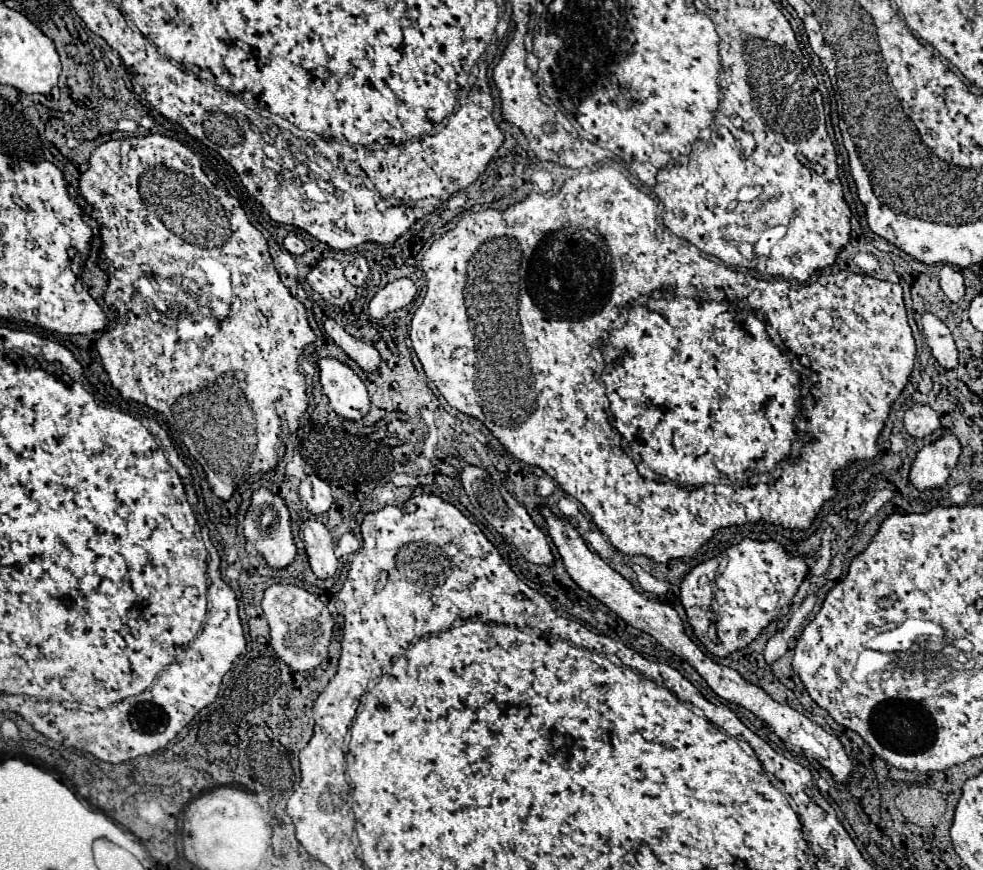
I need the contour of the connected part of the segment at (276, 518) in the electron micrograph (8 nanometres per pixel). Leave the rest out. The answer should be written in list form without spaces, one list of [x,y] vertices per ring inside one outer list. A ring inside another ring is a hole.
[[[259,489],[253,493],[251,507],[247,509],[247,515],[243,521],[243,533],[245,533],[247,545],[265,559],[267,567],[279,571],[293,563],[293,559],[297,555],[297,547],[295,547],[293,535],[291,535],[291,519],[289,519],[285,501],[277,493],[271,493],[267,489]]]

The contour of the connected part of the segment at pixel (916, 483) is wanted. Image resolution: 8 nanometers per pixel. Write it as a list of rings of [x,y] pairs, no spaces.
[[[945,435],[939,441],[925,445],[917,453],[917,457],[911,465],[909,483],[917,491],[941,489],[947,483],[949,473],[955,467],[959,453],[961,453],[959,441],[951,435]]]

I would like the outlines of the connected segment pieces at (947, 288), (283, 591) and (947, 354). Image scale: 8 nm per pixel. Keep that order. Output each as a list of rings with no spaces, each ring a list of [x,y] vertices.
[[[943,265],[939,271],[939,285],[943,289],[943,293],[953,301],[959,303],[965,295],[965,285],[963,285],[963,277],[959,271],[953,271],[949,265]]]
[[[273,585],[265,591],[261,609],[269,623],[271,647],[293,671],[311,671],[327,657],[333,617],[315,595],[295,585]]]
[[[925,313],[921,317],[921,323],[923,323],[925,341],[931,347],[931,353],[937,359],[937,363],[943,369],[955,369],[957,367],[957,347],[953,343],[953,337],[947,325],[931,313]]]

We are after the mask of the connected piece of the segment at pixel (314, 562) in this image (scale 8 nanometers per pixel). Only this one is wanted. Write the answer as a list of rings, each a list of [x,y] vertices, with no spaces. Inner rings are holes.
[[[305,521],[301,529],[301,539],[309,557],[311,571],[319,579],[329,579],[337,571],[337,557],[333,553],[333,537],[321,521]]]

